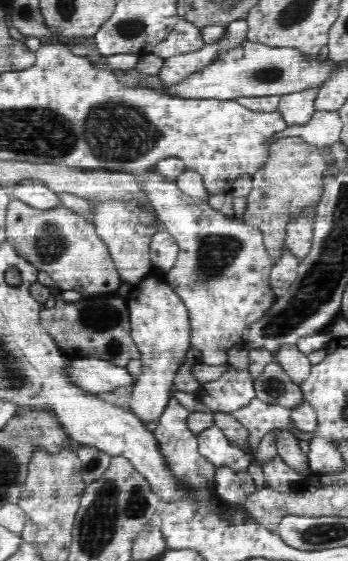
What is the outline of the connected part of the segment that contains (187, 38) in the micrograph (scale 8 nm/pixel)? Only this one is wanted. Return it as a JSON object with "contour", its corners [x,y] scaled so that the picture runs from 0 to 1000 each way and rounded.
{"contour":[[[520,34],[474,73],[466,73],[440,89],[440,98],[477,107],[489,102],[532,100],[540,94],[569,93],[569,87],[589,86],[589,80],[578,50],[557,46],[546,37]]]}

